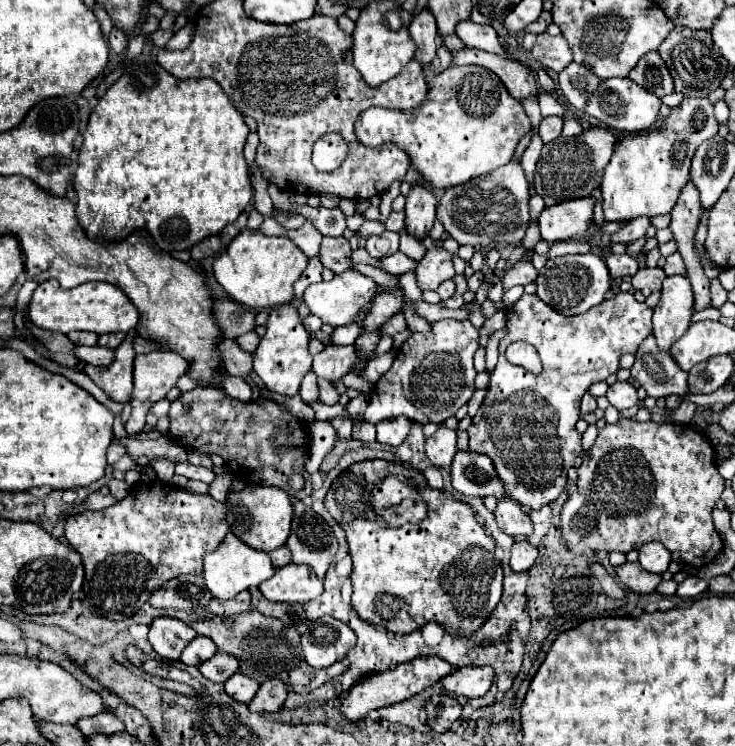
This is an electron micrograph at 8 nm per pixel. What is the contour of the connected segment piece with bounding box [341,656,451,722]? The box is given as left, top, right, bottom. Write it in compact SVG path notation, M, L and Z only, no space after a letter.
M421 656L421 658L415 658L411 662L399 664L393 670L385 670L385 672L373 674L373 676L369 676L369 680L357 682L349 690L349 694L343 698L341 712L349 720L353 720L353 722L355 720L361 720L361 718L365 718L369 714L369 710L377 710L377 708L383 708L383 706L389 706L389 704L395 704L395 702L403 702L403 700L411 698L413 694L417 694L417 692L429 688L431 684L439 682L449 672L451 672L451 664L447 664L439 656Z

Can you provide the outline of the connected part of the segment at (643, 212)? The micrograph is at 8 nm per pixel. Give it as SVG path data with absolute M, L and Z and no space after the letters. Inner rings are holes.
M685 97L679 106L671 108L667 118L659 122L659 128L621 138L601 182L605 220L669 214L689 182L689 166L697 146L713 138L718 130L709 99Z

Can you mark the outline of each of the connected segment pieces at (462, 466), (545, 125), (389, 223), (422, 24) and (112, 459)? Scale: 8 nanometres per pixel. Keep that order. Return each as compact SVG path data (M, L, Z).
M457 450L451 464L451 482L453 488L465 496L475 496L475 498L505 496L503 484L497 478L491 460L471 450Z
M557 116L543 118L541 128L539 128L541 140L543 140L543 142L551 142L551 140L555 140L557 136L561 136L561 126L563 126L563 118L557 118Z
M391 212L389 218L385 220L385 228L399 232L403 228L403 220L405 220L405 212Z
M423 10L421 14L417 14L409 26L409 34L417 46L415 50L415 60L419 60L419 64L431 64L431 60L437 56L437 26L435 26L435 18L431 16L429 10Z
M111 444L106 453L107 463L113 465L120 460L123 456L127 455L125 447L118 444Z

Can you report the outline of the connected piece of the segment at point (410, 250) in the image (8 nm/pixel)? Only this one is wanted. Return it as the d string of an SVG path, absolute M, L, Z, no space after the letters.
M403 236L403 238L401 238L401 248L399 248L399 250L401 250L403 254L415 258L415 260L421 260L421 258L425 256L425 252L427 252L427 248L425 248L419 240L413 240L413 238L409 238L409 236Z

